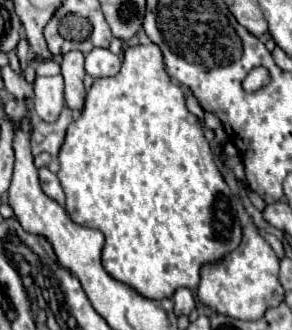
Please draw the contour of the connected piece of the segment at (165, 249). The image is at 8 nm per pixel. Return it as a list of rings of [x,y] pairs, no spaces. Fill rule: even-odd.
[[[139,44],[139,46],[129,46],[123,52],[123,64],[117,76],[113,78],[99,78],[93,82],[85,96],[85,106],[81,112],[81,118],[69,124],[65,142],[59,150],[59,182],[65,190],[65,212],[75,224],[87,226],[101,230],[105,236],[105,246],[103,246],[103,268],[113,276],[117,282],[129,284],[129,288],[141,292],[141,296],[149,298],[171,298],[177,288],[189,288],[195,290],[199,280],[201,280],[201,268],[203,264],[215,264],[217,260],[223,260],[229,252],[237,250],[237,244],[241,244],[241,226],[237,222],[237,208],[231,204],[231,190],[225,184],[223,176],[219,174],[211,146],[203,136],[203,130],[197,122],[197,118],[187,110],[183,92],[177,84],[171,82],[171,78],[165,72],[163,66],[163,54],[159,46],[155,44]]]

